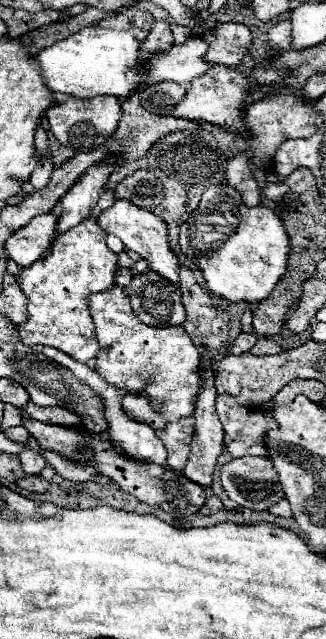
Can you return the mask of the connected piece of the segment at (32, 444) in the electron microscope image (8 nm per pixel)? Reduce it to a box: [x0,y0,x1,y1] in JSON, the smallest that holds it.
[20,438,46,474]

